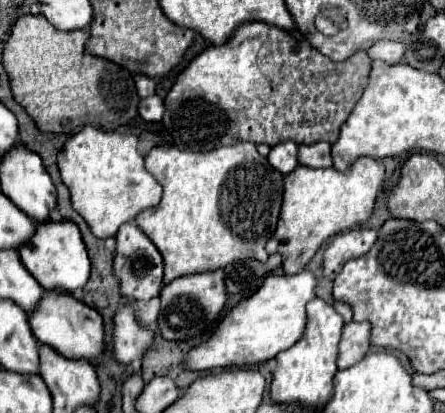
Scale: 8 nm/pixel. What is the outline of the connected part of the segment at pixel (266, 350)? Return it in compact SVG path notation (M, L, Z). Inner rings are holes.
M303 270L293 276L275 276L267 274L259 292L253 296L237 302L217 324L213 334L203 340L201 344L193 346L183 364L187 370L213 370L213 368L243 368L243 366L257 366L275 358L281 350L291 348L305 332L307 312L305 306L311 298L315 298L317 278Z

